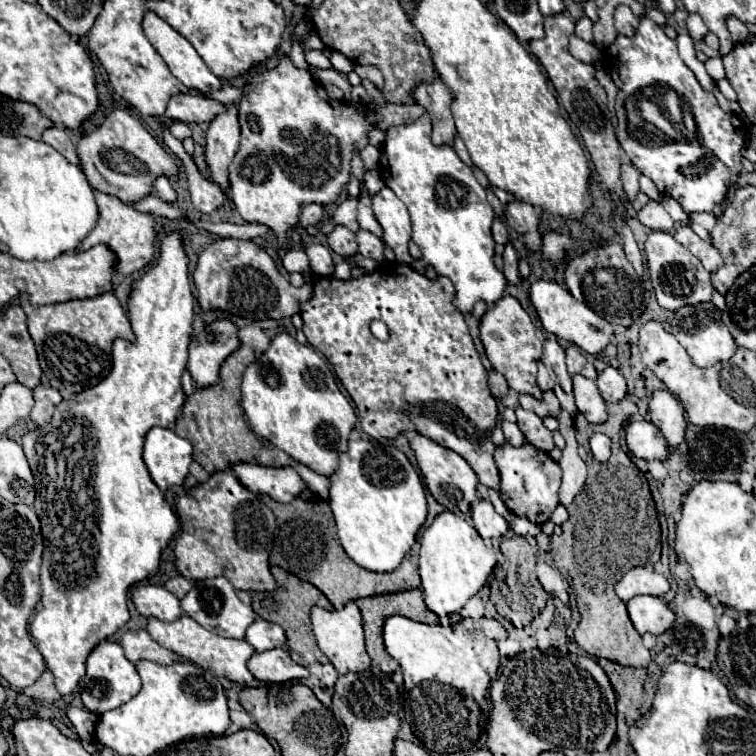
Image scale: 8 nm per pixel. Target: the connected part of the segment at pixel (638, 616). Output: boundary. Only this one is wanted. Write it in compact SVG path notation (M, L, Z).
M653 595L633 597L631 601L627 601L627 611L635 629L641 635L645 633L661 635L669 631L675 623L675 613L661 597L653 597Z

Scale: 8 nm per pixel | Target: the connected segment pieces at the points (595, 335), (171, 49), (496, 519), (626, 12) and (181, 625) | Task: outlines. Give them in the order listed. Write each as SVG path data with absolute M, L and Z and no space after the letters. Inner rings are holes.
M537 281L531 285L531 303L543 323L543 327L555 335L559 335L565 341L575 343L585 353L597 355L601 353L613 335L613 325L605 319L601 319L595 311L591 311L585 303L577 301L565 287L553 283L553 281Z
M147 11L143 17L143 31L147 35L147 39L151 41L151 45L157 49L157 53L163 57L163 61L167 63L167 67L171 69L171 73L185 85L185 87L195 87L201 91L215 91L221 89L221 79L217 75L213 75L209 71L209 67L203 63L203 59L197 55L197 51L193 49L193 45L179 33L175 31L167 21L163 21L157 13Z
M481 499L481 501L473 503L473 507L471 507L471 519L473 519L473 527L477 529L477 533L483 539L503 537L509 531L507 521L493 509L489 499Z
M619 5L617 11L615 11L615 29L617 29L617 33L631 37L637 31L637 25L639 25L639 17L635 17L627 5Z
M181 615L173 623L165 623L165 621L159 621L159 619L151 617L149 625L147 625L147 631L159 645L163 645L163 647L175 651L177 655L201 665L205 671L211 671L215 675L227 677L229 681L237 681L237 683L245 683L245 685L255 679L251 675L251 671L247 669L247 661L255 653L255 649L245 639L221 637L221 635L217 635L213 631L207 631L205 627L201 627L199 623L195 623L187 615Z

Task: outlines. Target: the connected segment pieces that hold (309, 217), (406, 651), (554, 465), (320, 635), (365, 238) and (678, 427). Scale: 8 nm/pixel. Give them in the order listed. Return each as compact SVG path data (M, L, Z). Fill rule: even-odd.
M313 203L313 205L307 205L307 207L303 209L299 223L301 223L301 227L317 225L317 223L321 221L321 217L323 217L323 205L315 205L315 203Z
M393 615L385 621L383 637L387 653L401 665L405 687L421 707L413 733L429 751L467 751L479 739L481 709L488 711L487 687L499 669L497 631L499 623L485 617L463 619L451 627L425 625L401 615Z
M511 443L497 445L493 459L501 473L501 497L509 507L509 511L519 517L527 517L535 525L549 521L553 509L559 505L559 483L561 483L559 463L553 461L549 453L539 451L531 443L523 443L521 447L513 447Z
M349 601L341 611L327 611L321 607L313 607L311 609L311 623L313 623L313 633L319 643L319 649L329 657L329 661L333 663L333 667L337 669L339 675L359 673L359 671L367 669L371 659L365 651L361 611L353 601Z
M359 231L357 233L357 245L359 245L359 253L365 259L373 259L379 265L383 263L383 259L385 259L385 245L383 245L383 241L379 237L375 237L369 231Z
M657 389L649 397L651 421L661 429L669 447L677 447L685 437L685 411L683 405L667 391Z

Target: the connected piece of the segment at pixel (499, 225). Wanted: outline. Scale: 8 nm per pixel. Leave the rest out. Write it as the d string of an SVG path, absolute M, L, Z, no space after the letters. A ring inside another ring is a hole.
M495 219L495 221L493 221L493 239L495 239L497 243L501 243L501 245L505 245L505 243L509 241L507 227L505 227L505 223L503 223L503 221L499 221L499 219Z

